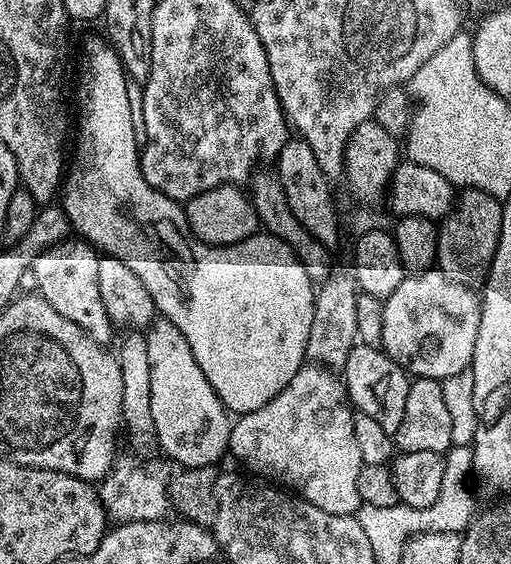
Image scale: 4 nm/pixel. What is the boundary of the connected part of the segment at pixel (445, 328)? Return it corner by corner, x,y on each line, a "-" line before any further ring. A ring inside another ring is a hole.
437,268
423,272
410,272
404,280
400,280
396,292
392,292
392,296
384,299
382,307
384,308
384,336
380,349
407,374
414,378
441,380
471,369
482,315
479,295
471,287
448,280
448,276
444,276
444,272

